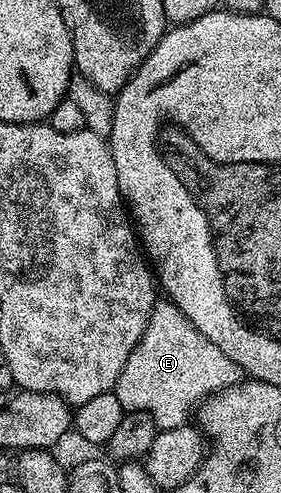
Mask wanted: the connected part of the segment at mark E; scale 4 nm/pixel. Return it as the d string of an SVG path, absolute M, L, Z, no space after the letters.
M160 300L153 306L146 328L118 376L114 393L125 412L146 412L160 430L169 430L185 425L197 403L209 394L230 388L241 378L240 366L218 344L206 340L173 302Z

